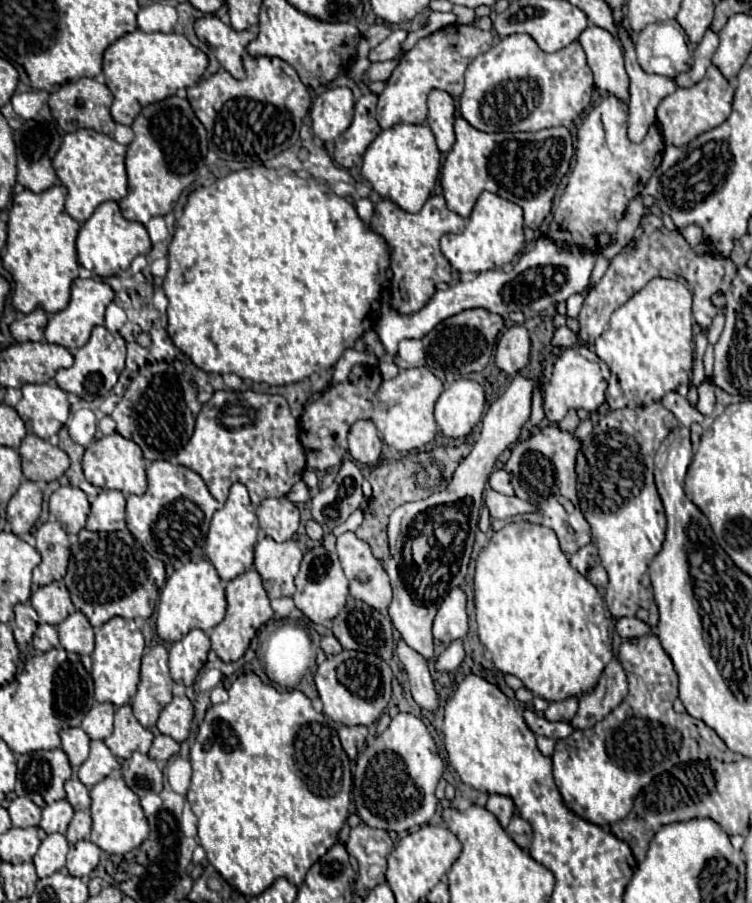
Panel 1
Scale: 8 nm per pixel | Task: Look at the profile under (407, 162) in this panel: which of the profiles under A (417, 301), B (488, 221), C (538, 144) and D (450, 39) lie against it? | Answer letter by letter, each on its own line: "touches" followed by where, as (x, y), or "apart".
A: touches (406, 210)
B: apart
C: touches (440, 170)
D: touches (405, 122)

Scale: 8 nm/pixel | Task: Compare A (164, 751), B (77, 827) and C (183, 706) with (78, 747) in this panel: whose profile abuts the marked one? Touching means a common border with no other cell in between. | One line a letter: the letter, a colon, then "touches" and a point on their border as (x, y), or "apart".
A: apart
B: apart
C: apart

